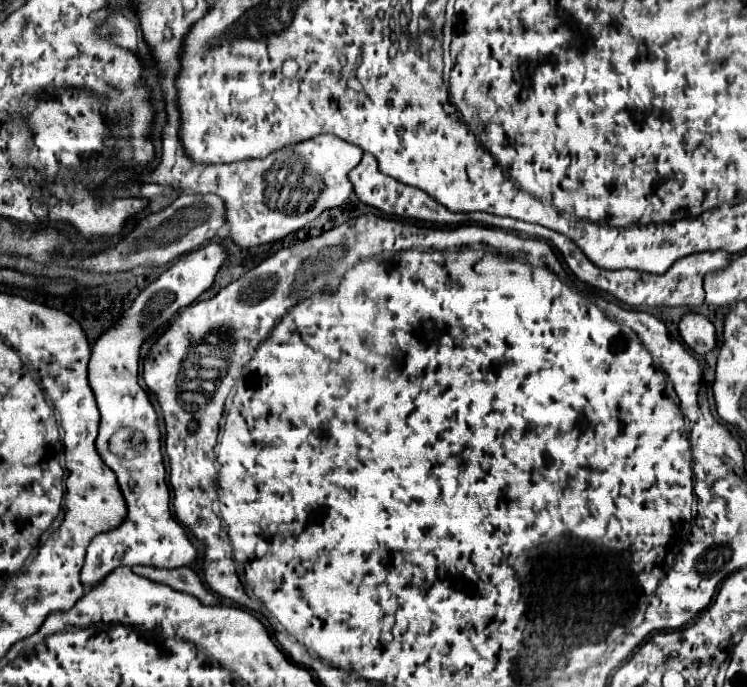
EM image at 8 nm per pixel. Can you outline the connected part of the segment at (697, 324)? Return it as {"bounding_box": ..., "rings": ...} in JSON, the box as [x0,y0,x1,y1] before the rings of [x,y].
{"bounding_box":[680,313,716,353],"rings":[[[686,313],[680,319],[680,335],[684,343],[696,353],[708,353],[716,345],[716,331],[712,321],[702,313]]]}

